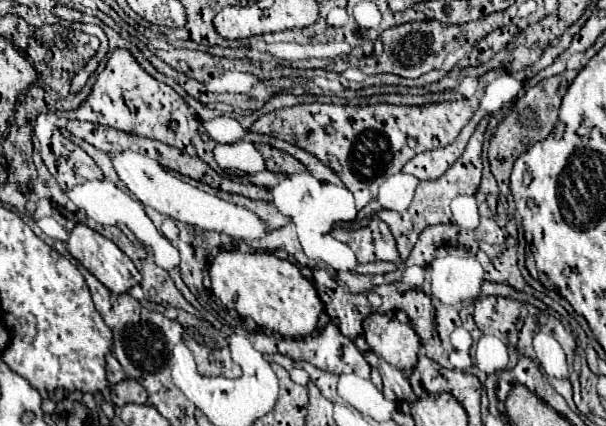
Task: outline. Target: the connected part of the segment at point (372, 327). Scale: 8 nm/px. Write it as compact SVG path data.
M374 312L364 318L362 326L364 338L378 358L398 370L412 370L416 366L420 338L408 322L402 322L390 314Z

